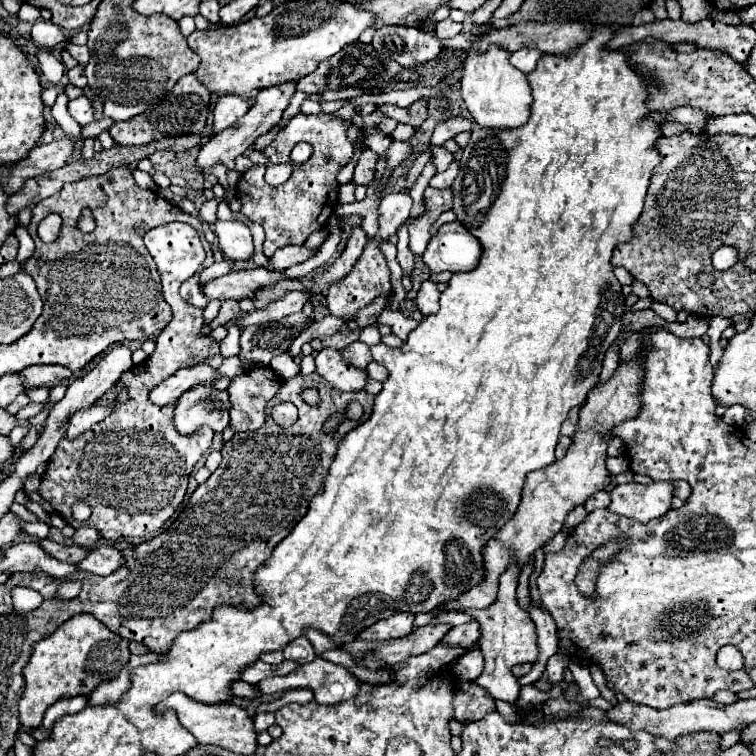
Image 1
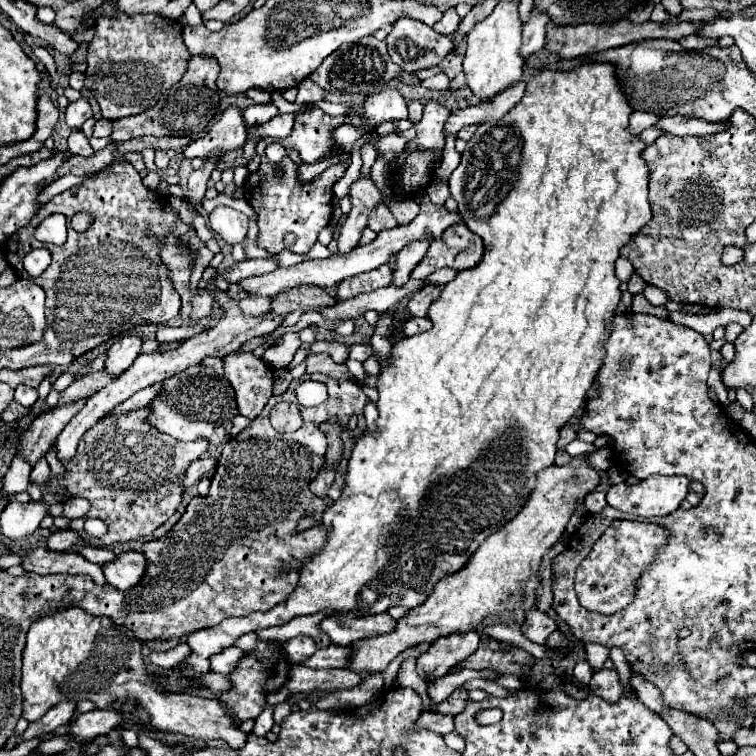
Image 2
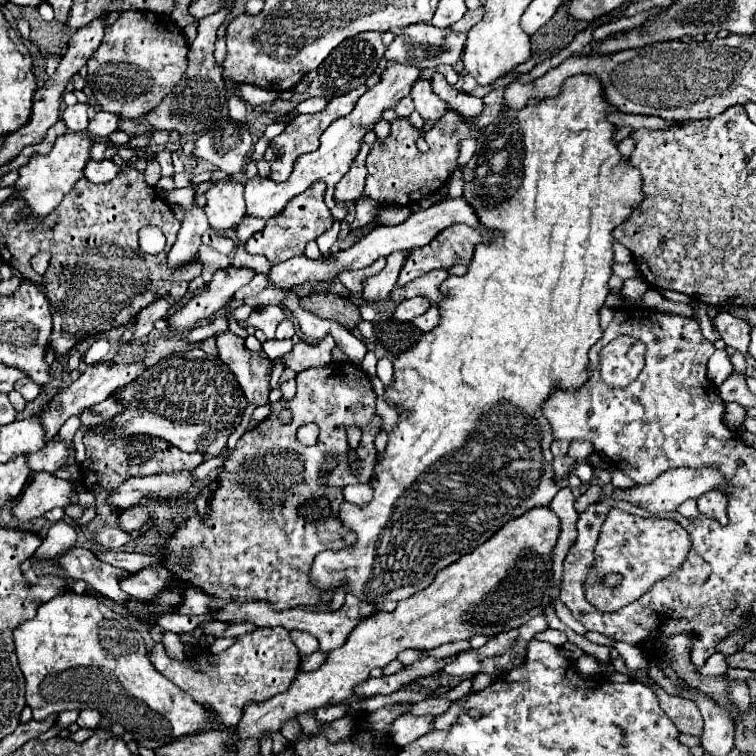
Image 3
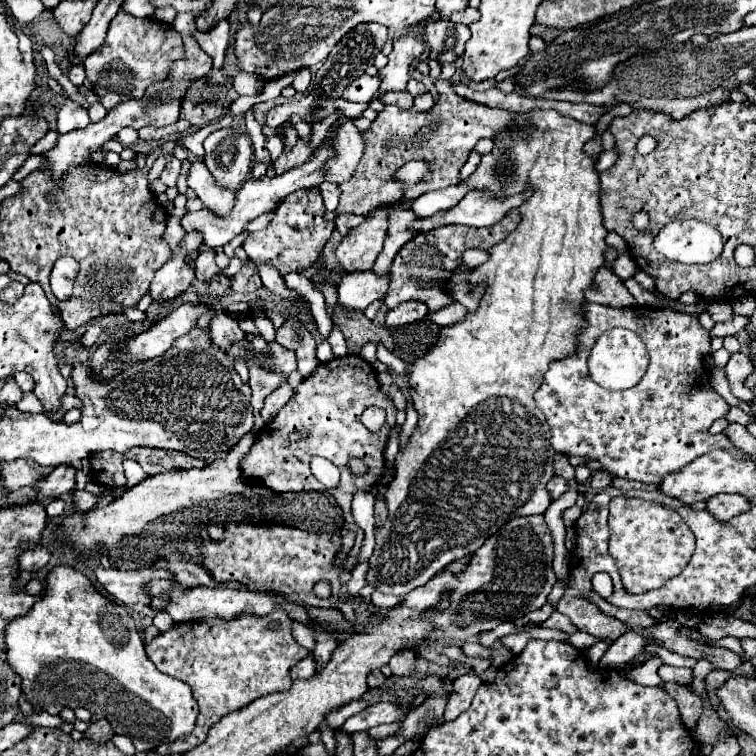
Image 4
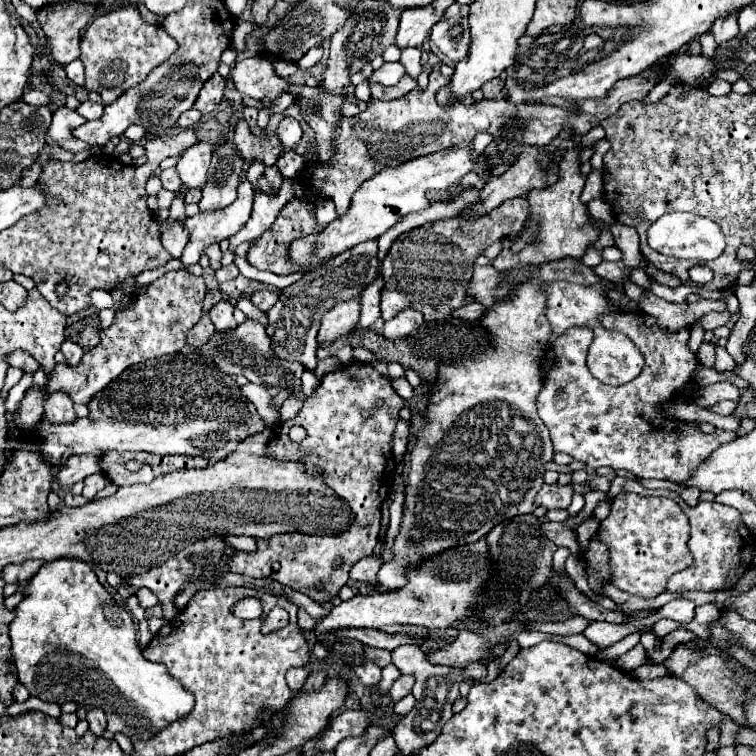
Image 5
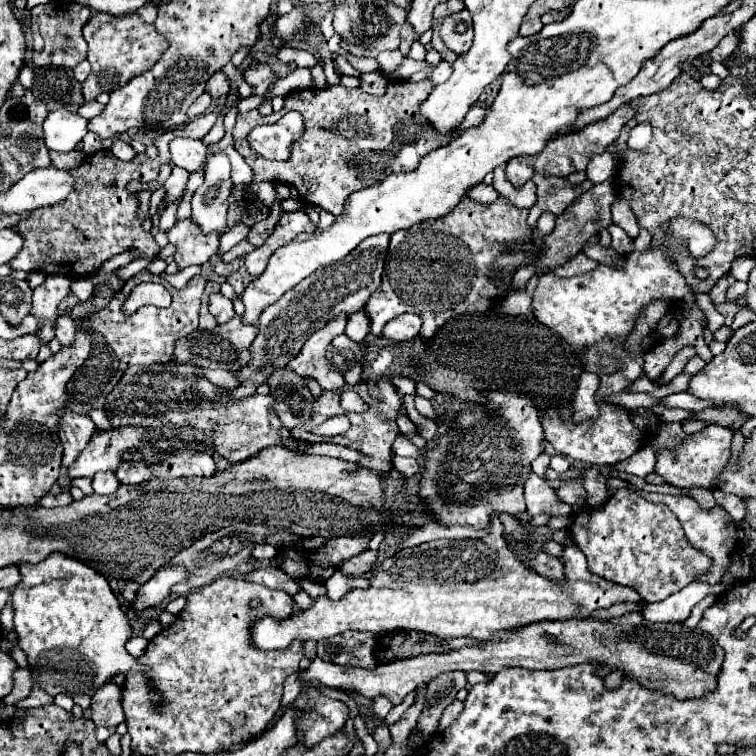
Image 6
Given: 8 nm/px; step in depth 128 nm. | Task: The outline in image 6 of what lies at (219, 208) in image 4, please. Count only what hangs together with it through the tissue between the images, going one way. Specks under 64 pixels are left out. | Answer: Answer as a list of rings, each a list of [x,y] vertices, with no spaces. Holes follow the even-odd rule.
[[[174,138],[170,142],[172,162],[188,172],[198,172],[206,166],[208,146],[202,140],[192,138]]]

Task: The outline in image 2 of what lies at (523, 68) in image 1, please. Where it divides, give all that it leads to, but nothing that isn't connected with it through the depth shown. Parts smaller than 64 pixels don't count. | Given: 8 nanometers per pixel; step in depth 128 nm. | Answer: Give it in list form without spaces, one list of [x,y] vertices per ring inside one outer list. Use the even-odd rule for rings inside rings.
[[[536,8],[532,10],[532,16],[530,16],[530,22],[524,24],[524,32],[522,32],[522,46],[520,46],[520,56],[530,58],[532,54],[536,54],[538,50],[542,50],[544,46],[544,28],[546,28],[546,22],[550,18],[542,12],[538,12]]]

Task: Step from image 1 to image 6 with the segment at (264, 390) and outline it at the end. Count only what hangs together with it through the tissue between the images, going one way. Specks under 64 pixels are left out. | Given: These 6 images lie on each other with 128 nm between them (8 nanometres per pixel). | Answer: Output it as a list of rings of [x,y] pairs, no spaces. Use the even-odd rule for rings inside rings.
[[[210,294],[210,314],[216,318],[218,324],[226,324],[236,316],[232,308],[232,300],[224,298],[222,294]]]

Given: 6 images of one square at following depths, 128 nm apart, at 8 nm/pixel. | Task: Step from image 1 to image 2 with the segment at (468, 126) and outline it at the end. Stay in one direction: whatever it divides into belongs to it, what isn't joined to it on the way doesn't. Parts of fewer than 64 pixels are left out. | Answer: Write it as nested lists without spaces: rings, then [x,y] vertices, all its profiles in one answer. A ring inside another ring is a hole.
[[[518,82],[512,88],[508,88],[506,92],[502,92],[500,96],[496,96],[492,102],[486,102],[486,104],[482,102],[476,106],[466,106],[466,108],[454,110],[444,124],[444,132],[448,136],[456,138],[464,126],[482,124],[488,120],[500,120],[500,116],[504,116],[508,110],[512,110],[512,106],[516,106],[520,102],[520,98],[524,96],[524,90],[526,90],[526,82]]]

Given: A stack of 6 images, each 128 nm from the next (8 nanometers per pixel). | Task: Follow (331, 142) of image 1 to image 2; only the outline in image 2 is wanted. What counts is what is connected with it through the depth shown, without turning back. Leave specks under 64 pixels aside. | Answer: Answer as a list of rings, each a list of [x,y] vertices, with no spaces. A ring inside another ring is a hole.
[[[312,108],[294,118],[292,134],[282,138],[280,144],[286,150],[296,148],[302,156],[302,162],[312,164],[316,160],[322,160],[324,156],[330,156],[336,150],[332,132],[342,122],[344,122],[344,116],[332,118],[332,116],[324,114],[320,108]],[[264,138],[256,144],[256,152],[262,156],[262,162],[260,162],[258,172],[250,172],[250,176],[248,176],[246,184],[242,186],[242,190],[244,190],[244,196],[246,196],[248,204],[258,214],[258,226],[260,226],[258,244],[266,252],[278,254],[278,252],[284,250],[284,236],[288,232],[292,232],[292,234],[296,234],[296,242],[288,250],[304,254],[312,248],[312,244],[318,238],[318,232],[324,226],[328,226],[328,220],[332,218],[332,206],[334,206],[332,204],[332,200],[334,200],[332,186],[334,186],[334,182],[338,182],[344,176],[346,166],[334,164],[332,168],[326,168],[320,176],[316,176],[316,180],[312,180],[312,184],[300,184],[300,180],[296,176],[298,164],[294,164],[290,158],[282,158],[280,168],[284,170],[284,174],[276,176],[276,172],[274,172],[276,164],[268,162],[264,158],[264,150],[272,142],[274,142],[274,138]]]

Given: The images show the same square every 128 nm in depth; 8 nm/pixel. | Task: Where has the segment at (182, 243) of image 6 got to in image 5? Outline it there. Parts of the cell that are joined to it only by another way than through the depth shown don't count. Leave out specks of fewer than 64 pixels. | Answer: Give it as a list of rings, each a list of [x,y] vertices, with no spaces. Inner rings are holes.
[[[244,180],[238,188],[238,198],[228,206],[216,212],[200,212],[192,218],[186,218],[186,228],[190,230],[190,242],[184,248],[182,264],[190,266],[200,260],[200,254],[210,244],[220,244],[226,238],[232,238],[242,226],[250,220],[256,188]]]

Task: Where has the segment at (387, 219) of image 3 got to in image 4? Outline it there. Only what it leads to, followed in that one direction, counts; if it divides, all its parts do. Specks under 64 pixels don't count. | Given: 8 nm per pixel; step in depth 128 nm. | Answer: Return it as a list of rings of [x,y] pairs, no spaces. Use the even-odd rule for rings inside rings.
[[[400,210],[400,212],[390,212],[390,228],[388,228],[388,236],[384,240],[384,250],[378,256],[374,270],[376,272],[386,272],[392,266],[392,260],[396,256],[396,252],[414,236],[410,232],[410,222],[414,220],[414,212],[412,210]]]

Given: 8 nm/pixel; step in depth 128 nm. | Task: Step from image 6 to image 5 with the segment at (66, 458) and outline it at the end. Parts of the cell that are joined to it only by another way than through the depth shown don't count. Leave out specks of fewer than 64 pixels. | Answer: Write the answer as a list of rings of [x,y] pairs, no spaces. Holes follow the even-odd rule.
[[[48,392],[44,396],[44,418],[52,424],[70,424],[76,420],[74,404],[66,392]]]

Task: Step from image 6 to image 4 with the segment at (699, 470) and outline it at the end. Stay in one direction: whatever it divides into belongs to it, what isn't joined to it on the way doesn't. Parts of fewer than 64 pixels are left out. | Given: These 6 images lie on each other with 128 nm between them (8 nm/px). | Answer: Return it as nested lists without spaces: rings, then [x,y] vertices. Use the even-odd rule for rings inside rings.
[[[588,304],[584,318],[588,320],[588,328],[580,334],[578,352],[574,356],[568,356],[564,360],[556,360],[550,364],[550,370],[544,376],[542,386],[534,394],[536,406],[544,412],[546,422],[550,426],[550,444],[556,452],[562,452],[566,456],[586,456],[590,460],[602,462],[602,466],[610,472],[614,472],[620,478],[638,480],[644,484],[658,484],[668,472],[678,472],[686,464],[690,464],[694,458],[704,456],[706,452],[712,452],[716,448],[728,450],[734,456],[740,456],[740,450],[734,448],[734,444],[724,434],[712,436],[708,428],[714,420],[724,418],[728,412],[726,400],[710,386],[710,372],[706,368],[704,358],[712,352],[710,350],[710,334],[704,330],[696,316],[682,314],[674,308],[628,308],[628,310],[616,310],[600,304]],[[624,326],[632,332],[636,332],[642,342],[646,344],[650,352],[650,364],[648,372],[642,376],[642,380],[622,392],[612,392],[600,388],[590,376],[588,376],[588,356],[592,350],[592,344],[598,340],[602,332],[608,328]]]

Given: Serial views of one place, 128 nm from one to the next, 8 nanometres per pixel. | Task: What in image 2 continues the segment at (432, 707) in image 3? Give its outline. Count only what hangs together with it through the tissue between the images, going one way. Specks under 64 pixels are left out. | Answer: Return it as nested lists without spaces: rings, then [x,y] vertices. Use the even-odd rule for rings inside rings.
[[[458,688],[458,690],[454,690],[450,696],[448,696],[448,700],[444,700],[442,704],[438,704],[438,712],[440,714],[448,714],[448,716],[456,716],[456,714],[460,714],[464,708],[466,708],[466,704],[468,704],[468,690],[464,690],[464,688]]]

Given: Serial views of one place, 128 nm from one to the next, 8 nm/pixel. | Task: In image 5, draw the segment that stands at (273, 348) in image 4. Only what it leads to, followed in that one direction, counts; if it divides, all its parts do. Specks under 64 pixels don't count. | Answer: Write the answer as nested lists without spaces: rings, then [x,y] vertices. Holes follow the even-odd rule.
[[[246,320],[244,324],[240,324],[236,330],[228,330],[228,332],[216,332],[208,344],[204,344],[200,348],[202,354],[212,356],[212,360],[216,362],[216,366],[232,376],[244,374],[250,382],[262,384],[268,388],[268,392],[274,396],[276,406],[280,406],[290,394],[298,394],[300,392],[300,376],[304,372],[304,368],[298,362],[288,362],[288,360],[280,360],[274,356],[272,352],[272,340],[268,338],[266,330],[262,328],[262,324],[254,322],[254,320]]]

